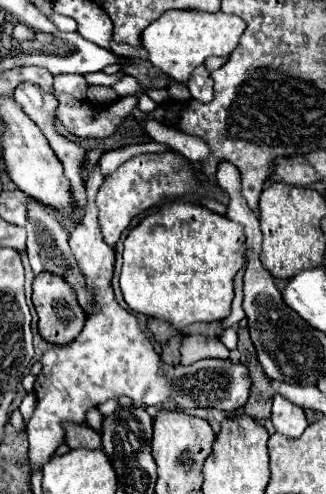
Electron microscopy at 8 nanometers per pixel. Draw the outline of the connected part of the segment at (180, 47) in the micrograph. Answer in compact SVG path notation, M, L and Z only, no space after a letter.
M168 11L142 33L142 45L148 51L148 61L164 75L178 83L186 83L196 67L206 57L228 57L240 43L240 35L246 31L246 23L236 15L202 13L202 11Z

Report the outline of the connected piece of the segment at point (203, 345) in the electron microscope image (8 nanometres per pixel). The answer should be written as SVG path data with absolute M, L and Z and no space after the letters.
M194 335L194 337L184 337L182 347L182 363L192 365L200 359L228 359L228 349L220 343L220 339L212 337L206 339L204 335Z

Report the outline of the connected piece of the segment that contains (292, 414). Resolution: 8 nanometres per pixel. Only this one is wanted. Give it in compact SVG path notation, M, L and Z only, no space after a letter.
M274 395L274 403L272 403L272 423L276 433L284 435L284 437L300 437L306 429L306 415L302 411L302 407L290 403L288 399L284 399L282 395Z

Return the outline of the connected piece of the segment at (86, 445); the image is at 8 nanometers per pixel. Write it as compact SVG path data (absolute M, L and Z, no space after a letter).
M64 423L66 429L66 445L70 449L100 449L100 433L92 431L88 425L76 425L76 423Z

